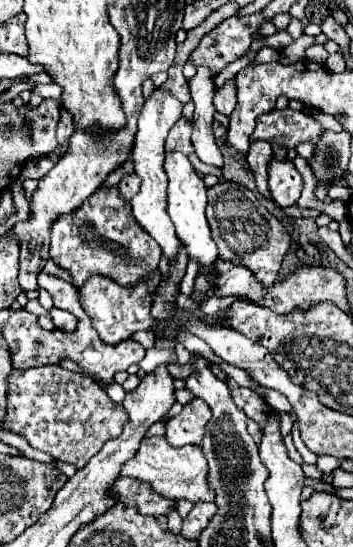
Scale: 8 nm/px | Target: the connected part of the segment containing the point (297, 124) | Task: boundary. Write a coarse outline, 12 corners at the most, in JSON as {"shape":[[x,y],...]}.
{"shape":[[292,109],[262,115],[250,137],[294,149],[318,143],[324,127]]}

